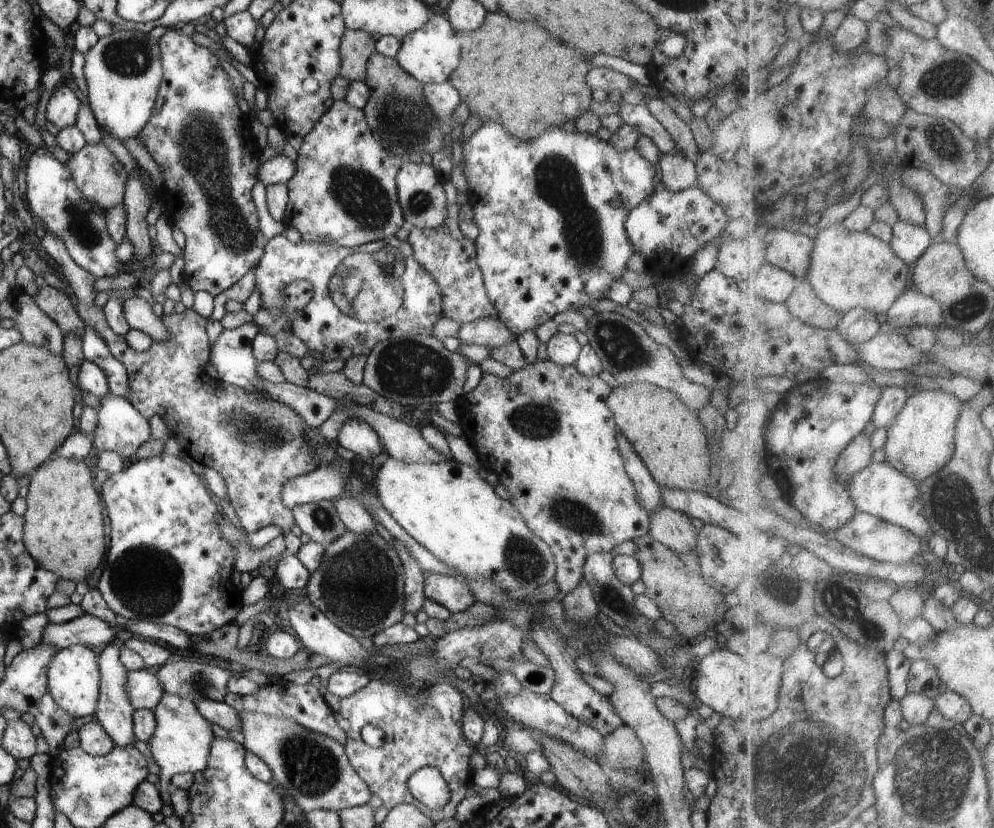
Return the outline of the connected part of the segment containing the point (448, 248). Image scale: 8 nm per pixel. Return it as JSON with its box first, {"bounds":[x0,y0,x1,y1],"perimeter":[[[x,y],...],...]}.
{"bounds":[407,205,498,323],"perimeter":[[[447,205],[446,218],[442,226],[438,228],[409,227],[410,235],[407,242],[413,250],[415,260],[438,284],[440,294],[442,294],[443,317],[460,323],[472,323],[484,318],[498,318],[498,310],[488,298],[482,268],[478,266],[476,246],[472,240],[462,234],[459,228],[459,210],[459,205]]]}

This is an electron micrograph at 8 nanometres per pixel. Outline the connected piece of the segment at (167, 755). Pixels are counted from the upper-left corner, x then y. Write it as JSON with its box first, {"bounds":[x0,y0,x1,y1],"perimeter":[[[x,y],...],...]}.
{"bounds":[148,694,214,778],"perimeter":[[[164,694],[153,711],[156,720],[154,736],[148,740],[152,757],[160,767],[160,778],[184,773],[198,773],[206,768],[210,744],[214,740],[210,722],[196,710],[196,704],[177,695]]]}

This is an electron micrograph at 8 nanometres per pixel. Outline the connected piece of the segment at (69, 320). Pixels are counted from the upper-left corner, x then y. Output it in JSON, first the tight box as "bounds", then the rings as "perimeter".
{"bounds":[34,285,84,338],"perimeter":[[[49,285],[38,288],[34,300],[36,300],[38,308],[56,322],[63,335],[73,333],[80,338],[84,335],[84,322],[74,309],[72,300],[62,290]]]}

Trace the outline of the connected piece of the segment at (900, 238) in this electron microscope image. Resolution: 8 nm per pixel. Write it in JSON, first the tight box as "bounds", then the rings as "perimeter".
{"bounds":[893,220,935,271],"perimeter":[[[904,220],[896,224],[893,248],[903,260],[909,263],[913,271],[918,265],[918,260],[934,242],[935,239],[927,226],[904,222]]]}

